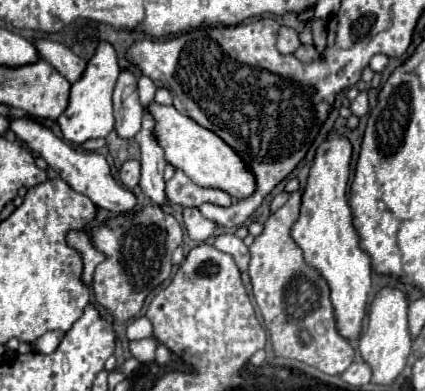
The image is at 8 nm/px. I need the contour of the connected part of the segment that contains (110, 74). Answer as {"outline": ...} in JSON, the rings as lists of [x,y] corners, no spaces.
{"outline":[[[100,41],[92,59],[88,61],[82,77],[72,83],[70,87],[70,101],[66,111],[58,117],[58,125],[64,133],[64,139],[72,143],[84,143],[88,139],[106,137],[114,129],[114,115],[112,115],[112,89],[118,79],[118,57],[114,47],[108,41]]]}

